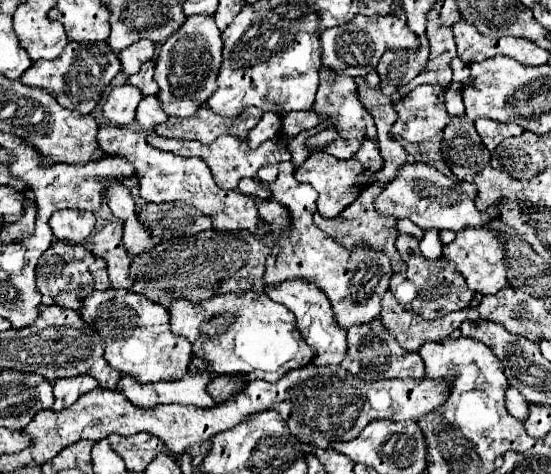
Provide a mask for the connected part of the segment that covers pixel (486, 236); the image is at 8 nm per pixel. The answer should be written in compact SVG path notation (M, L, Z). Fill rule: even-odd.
M473 227L463 229L457 233L457 237L443 247L445 259L457 265L461 275L465 277L471 291L481 295L497 293L507 285L507 265L505 265L505 239L499 237L497 231L491 231L487 227Z

